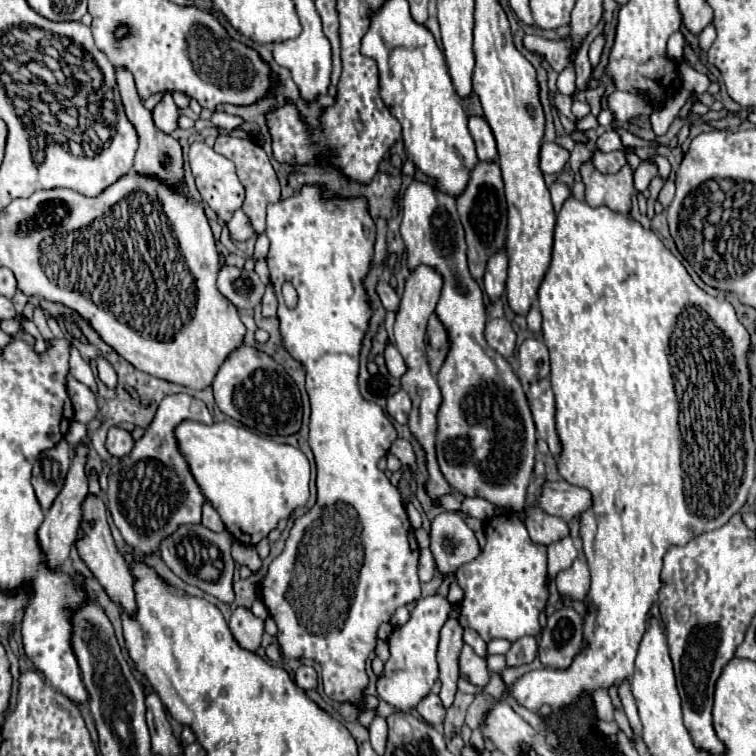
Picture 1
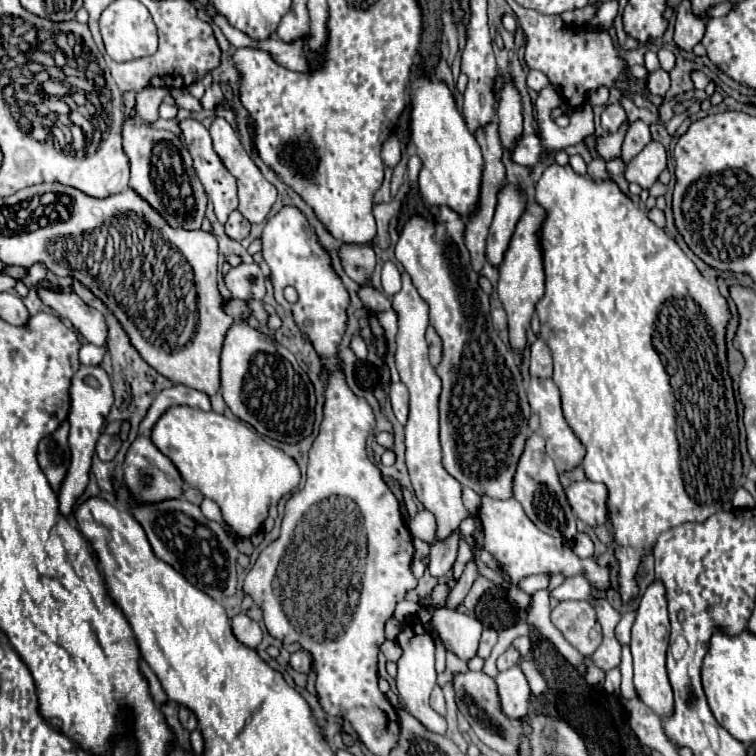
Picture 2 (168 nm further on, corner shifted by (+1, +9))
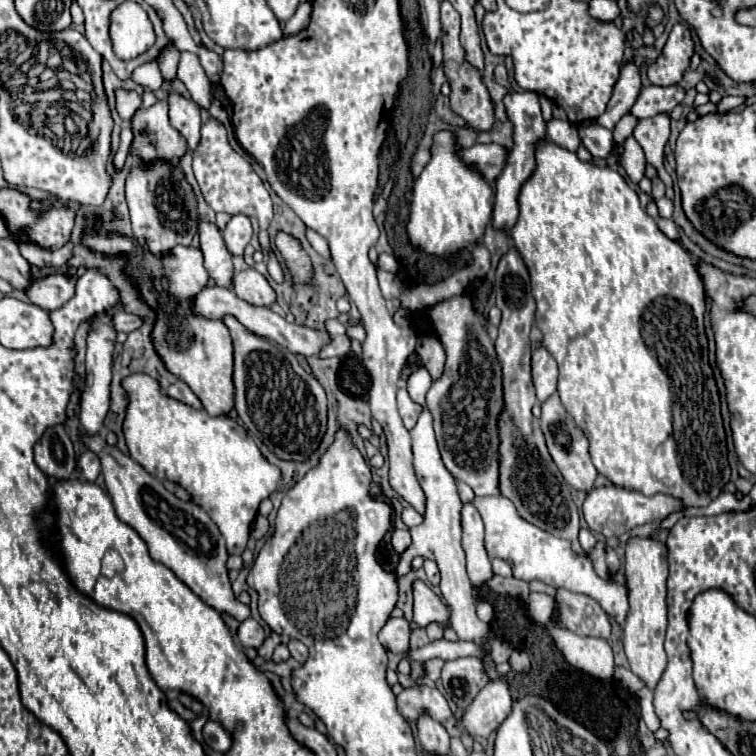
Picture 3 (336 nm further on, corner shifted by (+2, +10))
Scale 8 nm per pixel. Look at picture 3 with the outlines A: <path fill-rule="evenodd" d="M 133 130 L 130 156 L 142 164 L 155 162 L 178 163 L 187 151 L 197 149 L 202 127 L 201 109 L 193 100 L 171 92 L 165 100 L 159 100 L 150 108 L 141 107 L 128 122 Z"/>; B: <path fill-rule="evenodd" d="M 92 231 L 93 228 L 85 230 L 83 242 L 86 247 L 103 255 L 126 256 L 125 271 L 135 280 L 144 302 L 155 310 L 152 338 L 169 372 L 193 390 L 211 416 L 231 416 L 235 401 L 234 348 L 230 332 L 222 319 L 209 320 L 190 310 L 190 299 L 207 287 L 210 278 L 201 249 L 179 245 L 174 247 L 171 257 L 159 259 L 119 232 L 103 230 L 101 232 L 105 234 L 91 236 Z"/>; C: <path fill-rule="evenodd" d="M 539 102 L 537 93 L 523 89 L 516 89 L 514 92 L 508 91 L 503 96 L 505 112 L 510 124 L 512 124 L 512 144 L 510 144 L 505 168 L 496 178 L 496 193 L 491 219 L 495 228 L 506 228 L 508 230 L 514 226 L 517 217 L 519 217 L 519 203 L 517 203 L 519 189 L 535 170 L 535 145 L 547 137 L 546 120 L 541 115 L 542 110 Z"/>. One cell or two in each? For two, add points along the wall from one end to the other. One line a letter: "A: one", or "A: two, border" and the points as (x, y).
A: two, border (166, 100), (168, 120), (184, 138), (189, 149)
B: one
C: one

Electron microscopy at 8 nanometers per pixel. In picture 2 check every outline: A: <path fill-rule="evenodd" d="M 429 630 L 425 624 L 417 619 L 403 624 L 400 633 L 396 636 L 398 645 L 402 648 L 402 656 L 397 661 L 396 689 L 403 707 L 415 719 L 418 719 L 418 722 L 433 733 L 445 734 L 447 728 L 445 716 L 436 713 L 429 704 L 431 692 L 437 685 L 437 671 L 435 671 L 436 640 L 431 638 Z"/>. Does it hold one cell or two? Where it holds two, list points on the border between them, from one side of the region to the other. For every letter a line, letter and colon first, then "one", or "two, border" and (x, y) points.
A: one

